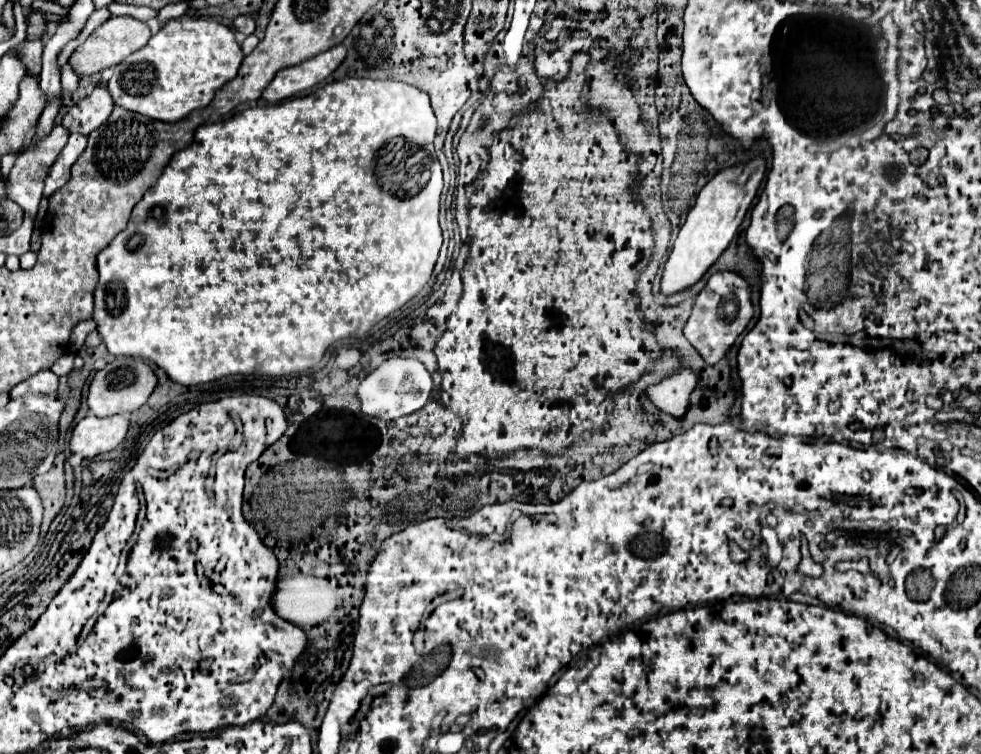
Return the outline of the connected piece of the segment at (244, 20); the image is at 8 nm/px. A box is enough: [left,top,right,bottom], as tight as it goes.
[233,14,255,36]

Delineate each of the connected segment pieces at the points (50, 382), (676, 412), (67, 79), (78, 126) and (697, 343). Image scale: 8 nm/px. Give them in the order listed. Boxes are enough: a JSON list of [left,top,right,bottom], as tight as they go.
[[11,370,59,398],[647,368,697,418],[61,64,79,94],[61,84,115,136],[683,270,753,364]]

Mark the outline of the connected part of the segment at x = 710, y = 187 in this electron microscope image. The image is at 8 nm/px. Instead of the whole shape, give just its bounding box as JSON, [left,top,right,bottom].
[661,154,765,294]

